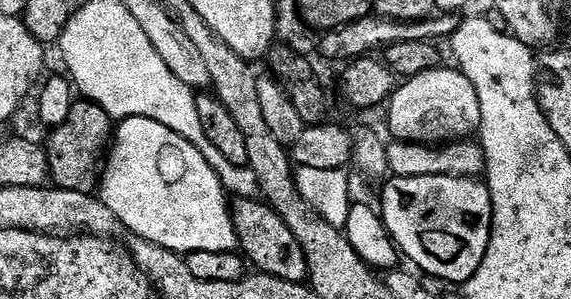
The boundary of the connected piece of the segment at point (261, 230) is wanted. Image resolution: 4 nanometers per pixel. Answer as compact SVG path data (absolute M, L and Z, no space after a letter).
M259 198L236 199L231 208L234 229L240 242L239 250L251 266L252 263L256 266L253 268L259 274L295 283L304 283L307 280L306 253L302 253L302 245L298 245L294 233L290 233L290 225L286 225L286 221L278 217L274 208Z

